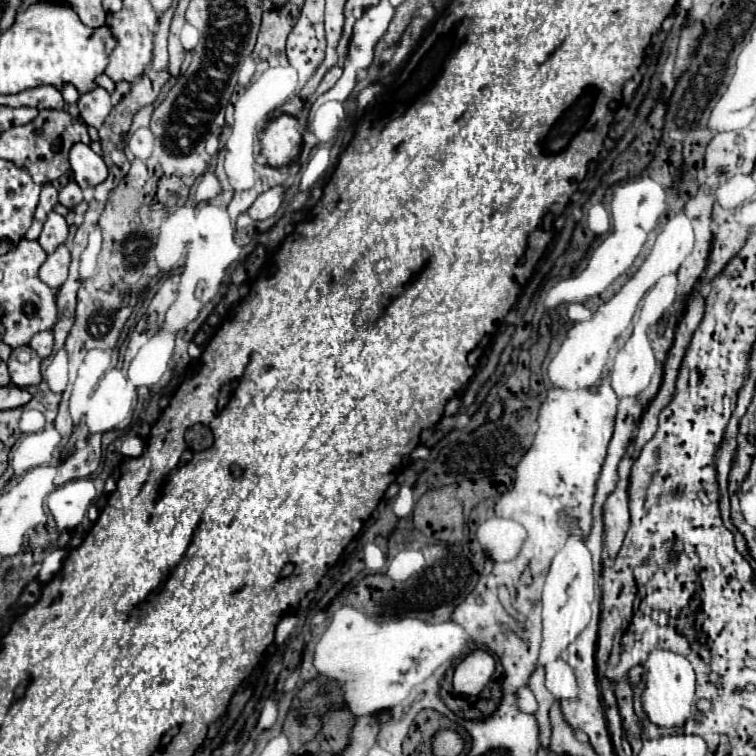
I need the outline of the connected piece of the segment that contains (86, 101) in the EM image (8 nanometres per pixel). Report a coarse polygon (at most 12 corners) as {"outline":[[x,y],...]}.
{"outline":[[101,87],[79,97],[81,119],[99,129],[113,109]]}

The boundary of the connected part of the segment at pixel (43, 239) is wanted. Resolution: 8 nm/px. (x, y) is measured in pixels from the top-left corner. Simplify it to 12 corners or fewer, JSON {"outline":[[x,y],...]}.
{"outline":[[59,213],[47,215],[39,245],[53,253],[65,243],[67,221]]}

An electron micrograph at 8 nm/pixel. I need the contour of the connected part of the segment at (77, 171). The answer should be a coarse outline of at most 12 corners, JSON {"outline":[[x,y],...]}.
{"outline":[[85,143],[71,147],[69,161],[81,189],[107,179],[101,155]]}

